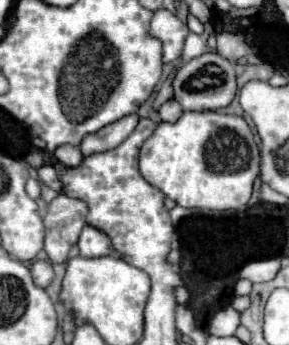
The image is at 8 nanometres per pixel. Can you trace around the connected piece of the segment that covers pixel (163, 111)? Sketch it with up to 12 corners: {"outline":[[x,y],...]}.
{"outline":[[167,100],[159,108],[163,122],[177,122],[183,108],[177,100]]}

